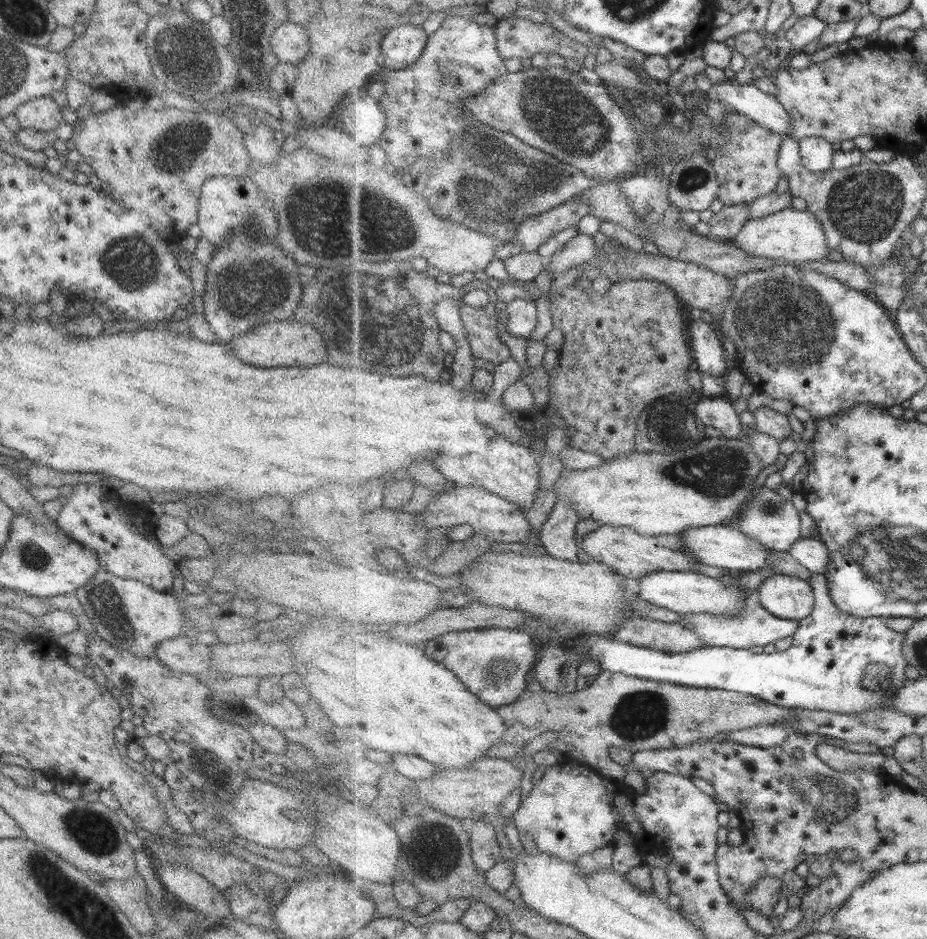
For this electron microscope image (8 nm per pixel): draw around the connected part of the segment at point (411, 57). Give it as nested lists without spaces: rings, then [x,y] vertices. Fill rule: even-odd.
[[[401,25],[386,32],[382,42],[382,64],[392,71],[413,67],[423,57],[430,35],[420,25]]]

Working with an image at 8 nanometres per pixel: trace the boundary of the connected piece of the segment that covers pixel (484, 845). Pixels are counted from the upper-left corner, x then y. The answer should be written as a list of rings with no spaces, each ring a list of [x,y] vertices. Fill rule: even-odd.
[[[482,819],[468,821],[472,837],[472,853],[477,866],[485,872],[501,862],[501,846],[497,842],[495,825]]]

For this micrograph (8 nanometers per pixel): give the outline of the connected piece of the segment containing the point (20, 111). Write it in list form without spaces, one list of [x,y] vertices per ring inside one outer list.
[[[35,97],[15,110],[19,127],[37,131],[52,131],[62,121],[60,107],[51,97]]]

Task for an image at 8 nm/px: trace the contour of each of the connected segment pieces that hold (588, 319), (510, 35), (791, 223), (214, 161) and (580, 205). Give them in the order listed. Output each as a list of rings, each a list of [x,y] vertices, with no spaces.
[[[646,278],[639,280],[624,279],[612,285],[609,292],[603,295],[593,288],[589,291],[589,289],[582,288],[577,283],[574,283],[568,286],[562,294],[558,294],[556,290],[550,292],[548,299],[549,310],[553,316],[553,328],[558,330],[562,335],[562,343],[559,346],[558,374],[556,377],[550,378],[550,404],[554,404],[558,408],[560,416],[570,425],[569,447],[595,453],[597,456],[609,461],[615,457],[632,453],[636,450],[636,432],[638,427],[636,422],[647,404],[651,404],[654,399],[667,394],[688,397],[697,392],[691,384],[687,383],[689,382],[689,371],[696,369],[696,366],[694,364],[694,355],[689,352],[689,346],[687,346],[686,333],[688,327],[686,321],[683,320],[683,301],[666,283],[660,283]]]
[[[515,16],[498,22],[495,27],[495,39],[503,59],[532,59],[541,52],[558,53],[559,44],[565,38],[549,24]]]
[[[795,207],[786,208],[781,212],[766,217],[749,219],[743,230],[732,240],[745,252],[757,256],[786,261],[787,263],[802,263],[805,261],[822,261],[827,259],[826,231],[820,220],[810,214],[807,209]]]
[[[118,101],[111,110],[92,110],[75,122],[69,138],[72,146],[101,183],[101,191],[119,201],[125,208],[135,211],[140,219],[165,242],[179,240],[185,230],[197,220],[197,203],[201,186],[209,177],[245,175],[252,158],[242,141],[242,133],[232,122],[230,114],[200,109],[177,110],[177,108],[150,108],[131,110],[125,102]]]
[[[575,198],[545,214],[531,217],[518,228],[513,241],[522,244],[523,252],[537,251],[559,232],[570,226],[577,226],[587,214],[592,214],[592,208],[583,200]]]

